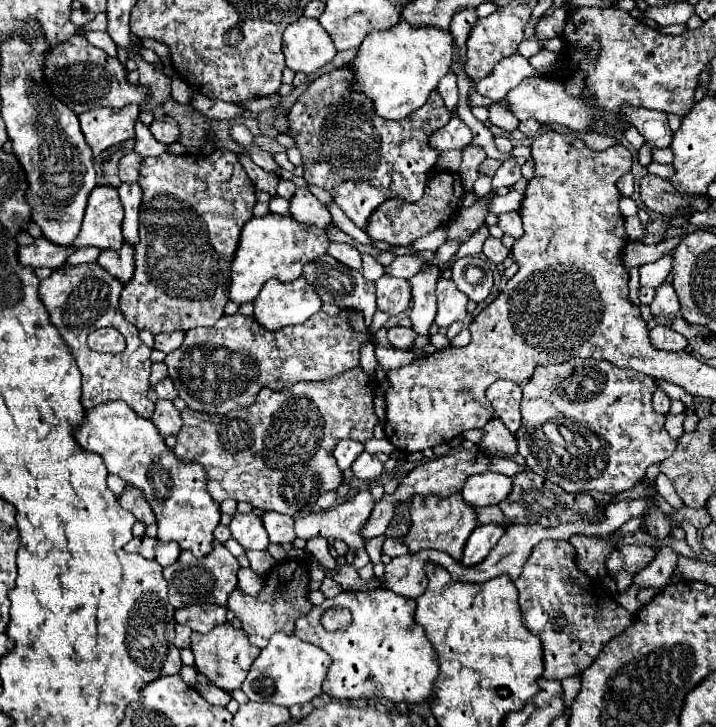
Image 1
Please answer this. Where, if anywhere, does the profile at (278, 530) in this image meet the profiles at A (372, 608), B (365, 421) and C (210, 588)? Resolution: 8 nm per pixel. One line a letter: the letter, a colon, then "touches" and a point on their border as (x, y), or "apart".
A: apart
B: touches (279, 513)
C: apart

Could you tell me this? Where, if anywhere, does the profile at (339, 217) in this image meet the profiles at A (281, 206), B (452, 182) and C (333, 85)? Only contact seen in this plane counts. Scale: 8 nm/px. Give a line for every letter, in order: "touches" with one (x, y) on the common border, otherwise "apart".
A: apart
B: touches (367, 235)
C: touches (347, 217)

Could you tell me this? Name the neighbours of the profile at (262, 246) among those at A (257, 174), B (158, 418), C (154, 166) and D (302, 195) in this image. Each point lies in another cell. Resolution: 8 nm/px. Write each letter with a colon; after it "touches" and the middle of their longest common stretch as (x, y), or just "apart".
A: apart
B: apart
C: touches (234, 257)
D: touches (306, 222)

